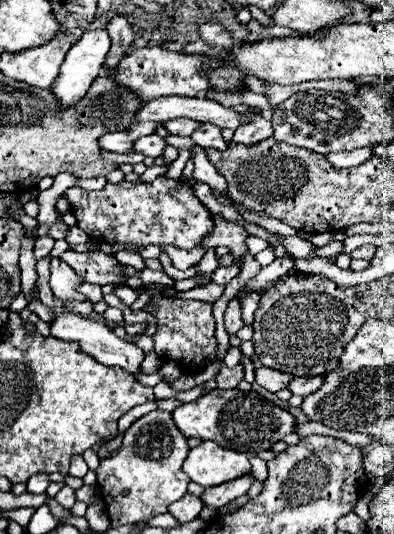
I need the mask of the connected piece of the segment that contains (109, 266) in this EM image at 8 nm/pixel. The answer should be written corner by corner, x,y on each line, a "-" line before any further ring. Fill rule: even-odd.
67,250
61,256
61,260
67,262
75,270
75,274
83,276
85,282
99,284
99,286
105,286
105,284
125,286
125,282
127,282
127,276
119,264
119,260
113,254
103,254
101,250
85,252
85,254

